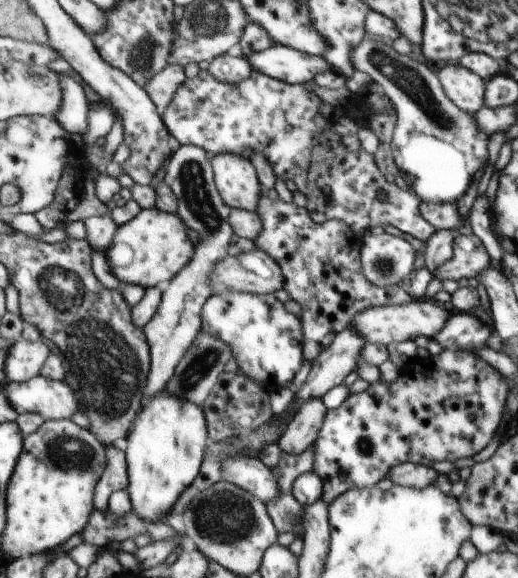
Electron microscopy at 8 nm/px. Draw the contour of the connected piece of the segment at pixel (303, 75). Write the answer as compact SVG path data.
M273 45L264 51L251 53L245 60L251 70L269 78L290 84L312 83L314 76L325 70L333 70L322 55L308 55L281 45Z

